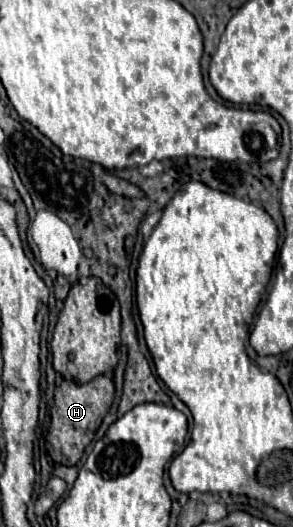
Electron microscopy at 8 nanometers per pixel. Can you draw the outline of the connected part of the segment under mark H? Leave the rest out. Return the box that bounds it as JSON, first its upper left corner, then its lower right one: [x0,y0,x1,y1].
[46,374,115,466]

